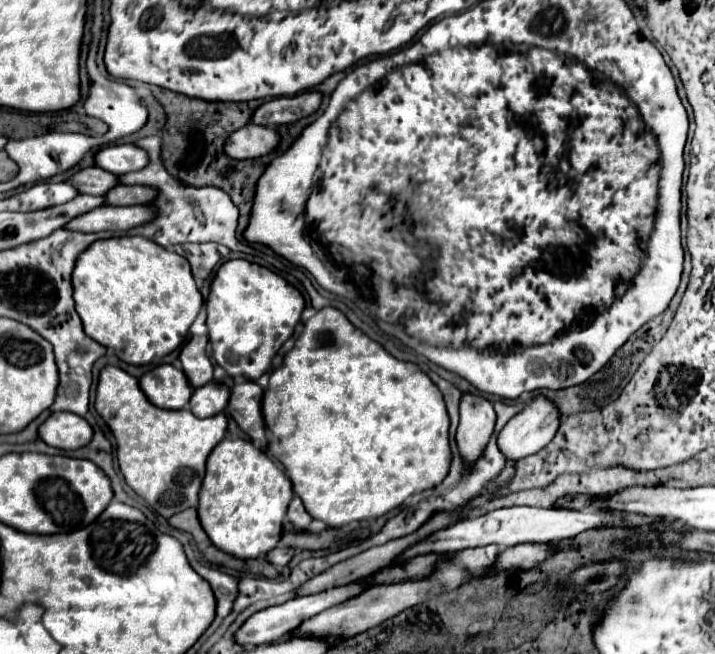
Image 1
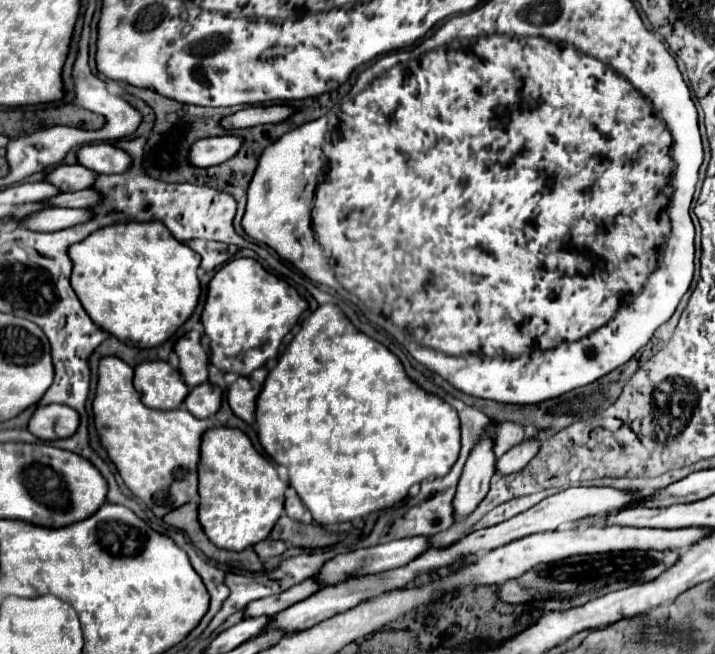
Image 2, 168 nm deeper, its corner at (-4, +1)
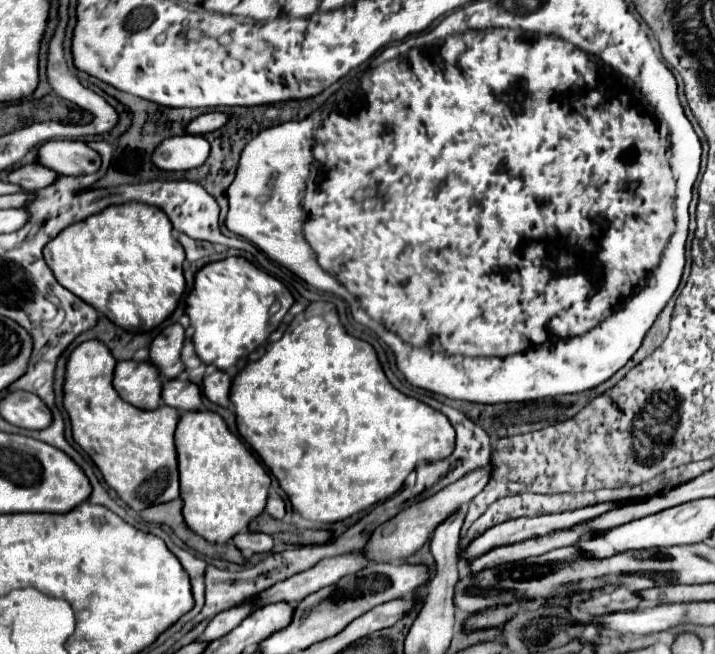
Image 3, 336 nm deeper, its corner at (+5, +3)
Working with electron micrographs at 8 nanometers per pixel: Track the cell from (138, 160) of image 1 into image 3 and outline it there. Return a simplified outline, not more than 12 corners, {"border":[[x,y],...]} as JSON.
{"border":[[53,140],[39,164],[61,176],[95,174],[101,156],[83,140]]}

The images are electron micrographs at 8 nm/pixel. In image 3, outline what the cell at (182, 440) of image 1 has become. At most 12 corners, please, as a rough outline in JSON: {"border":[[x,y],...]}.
{"border":[[79,344],[65,372],[75,442],[133,510],[179,496],[169,406],[113,388],[117,360]]}

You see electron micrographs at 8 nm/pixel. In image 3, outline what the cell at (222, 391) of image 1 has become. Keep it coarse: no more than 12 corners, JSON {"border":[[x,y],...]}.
{"border":[[189,380],[163,384],[163,402],[181,412],[201,410],[201,390]]}

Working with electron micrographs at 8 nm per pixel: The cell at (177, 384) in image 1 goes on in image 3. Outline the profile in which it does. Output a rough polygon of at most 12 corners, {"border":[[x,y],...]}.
{"border":[[117,362],[113,386],[141,410],[161,404],[151,362]]}

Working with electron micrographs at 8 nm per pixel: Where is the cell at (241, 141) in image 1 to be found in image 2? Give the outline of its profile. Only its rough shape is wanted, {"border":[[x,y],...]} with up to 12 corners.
{"border":[[234,134],[202,138],[188,152],[196,168],[226,162],[242,146]]}

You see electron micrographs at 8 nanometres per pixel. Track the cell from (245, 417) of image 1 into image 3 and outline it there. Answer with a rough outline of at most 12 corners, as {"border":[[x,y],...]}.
{"border":[[223,370],[203,378],[211,402],[229,408],[231,378]]}

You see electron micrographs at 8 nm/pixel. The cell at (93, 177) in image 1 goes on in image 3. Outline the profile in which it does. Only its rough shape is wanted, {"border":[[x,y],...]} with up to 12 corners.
{"border":[[43,164],[13,170],[7,180],[27,192],[47,188],[59,174]]}

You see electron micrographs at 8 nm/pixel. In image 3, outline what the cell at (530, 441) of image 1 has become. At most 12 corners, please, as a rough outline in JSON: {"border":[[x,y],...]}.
{"border":[[475,468],[373,532],[365,554],[399,562],[491,480]]}

